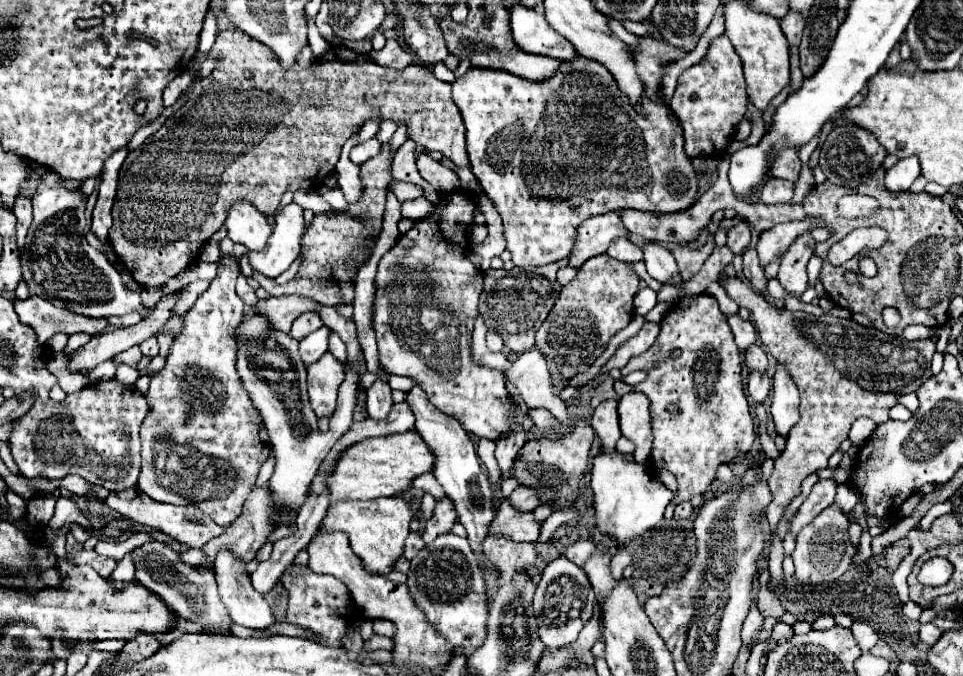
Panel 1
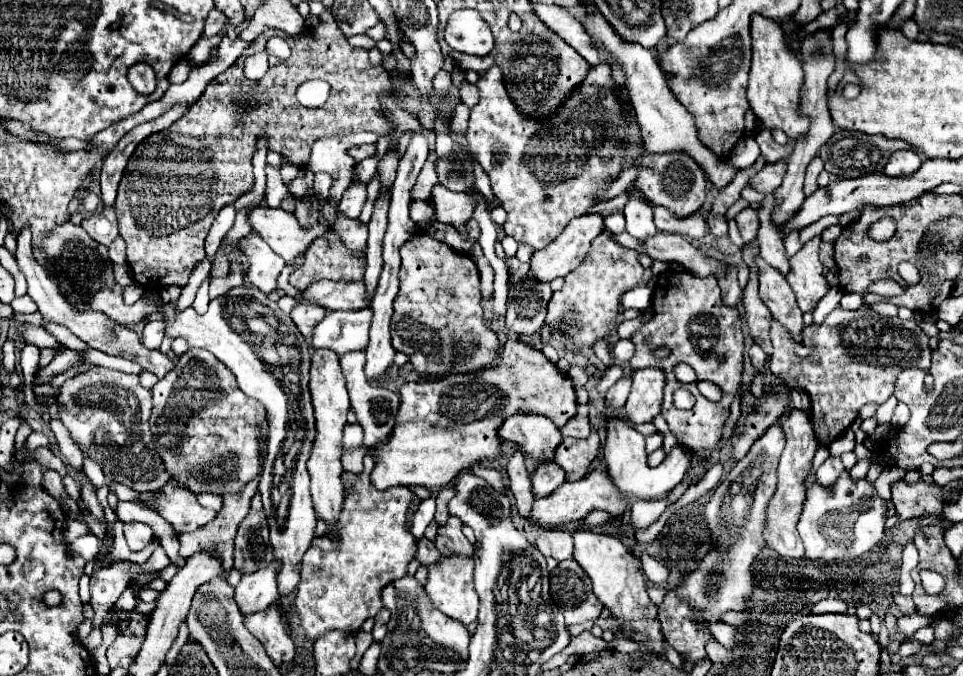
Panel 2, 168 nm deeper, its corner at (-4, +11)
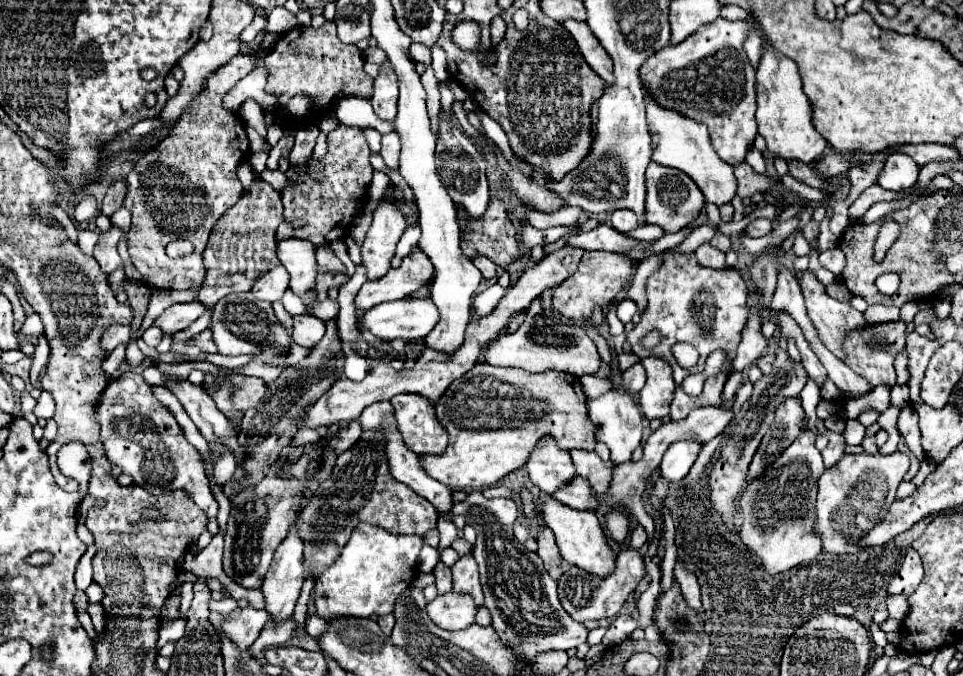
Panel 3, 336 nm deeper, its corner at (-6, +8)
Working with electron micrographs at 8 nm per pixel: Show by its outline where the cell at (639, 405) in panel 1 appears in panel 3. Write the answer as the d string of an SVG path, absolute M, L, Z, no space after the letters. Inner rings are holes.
M644 358L642 366L646 368L648 380L638 396L640 410L648 420L664 418L670 414L670 402L676 390L672 370L662 358Z

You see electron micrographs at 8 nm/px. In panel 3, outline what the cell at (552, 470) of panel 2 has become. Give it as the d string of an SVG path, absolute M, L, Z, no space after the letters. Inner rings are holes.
M574 476L570 482L566 482L566 486L560 486L552 496L570 508L578 508L578 510L596 510L598 508L598 502L594 500L594 492L592 492L588 480L584 480L580 476Z

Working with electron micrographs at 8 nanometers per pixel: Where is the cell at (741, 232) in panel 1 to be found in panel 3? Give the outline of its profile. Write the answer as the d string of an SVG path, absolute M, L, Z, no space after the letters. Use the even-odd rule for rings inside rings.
M756 218L756 220L752 220L752 222L746 226L744 232L746 232L748 236L752 236L752 238L762 238L762 236L770 234L772 226L774 226L772 220L768 220L768 218Z

